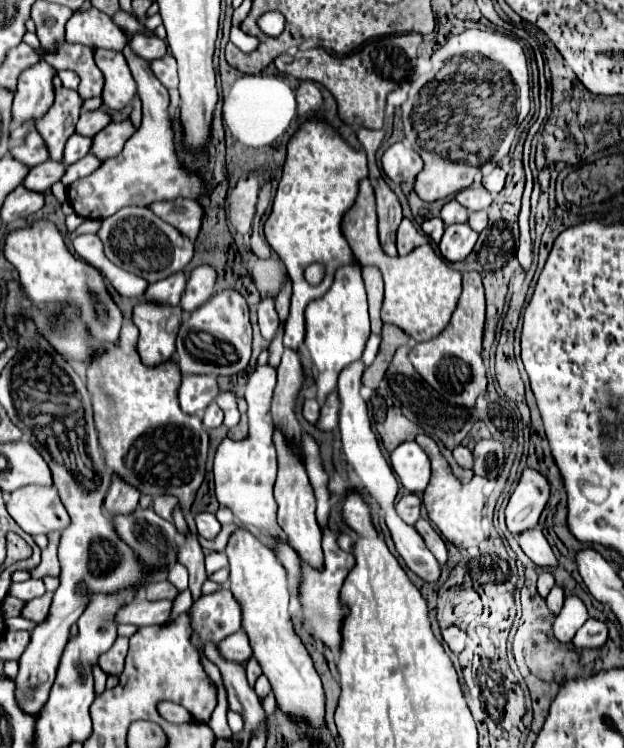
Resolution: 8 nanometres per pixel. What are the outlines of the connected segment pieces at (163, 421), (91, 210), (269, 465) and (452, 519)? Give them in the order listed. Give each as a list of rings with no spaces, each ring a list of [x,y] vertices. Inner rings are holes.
[[[126,319],[120,343],[112,351],[98,357],[86,375],[88,391],[94,403],[94,421],[100,433],[100,445],[104,449],[106,465],[122,479],[132,483],[142,493],[176,495],[180,507],[188,513],[188,527],[198,537],[203,549],[224,551],[230,535],[239,528],[231,523],[222,527],[218,539],[208,541],[198,535],[190,507],[196,499],[196,491],[202,485],[202,473],[208,455],[208,433],[202,419],[186,415],[178,405],[178,389],[182,373],[176,361],[168,359],[160,365],[146,367],[138,355],[138,329]],[[112,401],[112,405],[110,405]]]
[[[128,47],[124,49],[124,57],[138,83],[138,95],[142,99],[142,123],[138,131],[126,141],[124,151],[118,157],[104,161],[100,171],[94,171],[92,175],[68,185],[68,201],[84,219],[100,221],[128,205],[152,205],[156,201],[174,201],[178,197],[198,199],[210,193],[210,183],[202,177],[204,171],[200,167],[188,167],[178,157],[176,133],[172,127],[172,115],[168,111],[168,91],[152,75],[148,61],[136,57]]]
[[[270,365],[256,367],[254,373],[248,377],[244,397],[248,401],[248,419],[250,419],[250,433],[244,441],[224,439],[218,445],[214,457],[214,479],[216,479],[216,497],[222,505],[230,507],[240,525],[254,529],[256,535],[272,541],[280,541],[288,545],[288,537],[278,525],[276,519],[276,499],[274,499],[274,479],[276,479],[276,449],[272,443],[272,391],[276,387],[276,369]]]
[[[418,435],[416,443],[428,453],[428,457],[432,461],[432,477],[430,477],[430,483],[424,491],[424,499],[422,499],[424,505],[426,505],[430,521],[458,549],[462,549],[462,547],[468,549],[468,547],[480,545],[486,539],[486,535],[482,531],[482,507],[484,507],[484,483],[486,483],[486,479],[474,475],[470,483],[460,483],[454,477],[448,461],[440,455],[440,449],[438,449],[438,445],[432,437]]]

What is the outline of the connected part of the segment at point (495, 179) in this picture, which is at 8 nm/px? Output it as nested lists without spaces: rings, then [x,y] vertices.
[[[496,167],[494,171],[484,175],[482,179],[482,185],[486,188],[491,194],[496,194],[502,190],[505,185],[507,177],[507,172],[500,167]]]

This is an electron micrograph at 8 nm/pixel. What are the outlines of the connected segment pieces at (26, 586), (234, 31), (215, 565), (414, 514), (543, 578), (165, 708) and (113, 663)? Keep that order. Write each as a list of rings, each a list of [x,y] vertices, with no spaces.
[[[28,579],[24,583],[12,583],[10,595],[16,595],[18,599],[24,599],[24,601],[32,601],[32,599],[44,595],[44,583],[42,583],[42,579]]]
[[[240,27],[231,28],[230,41],[234,43],[240,51],[244,51],[244,53],[252,53],[252,51],[256,51],[256,49],[258,49],[258,45],[260,45],[260,41],[258,41],[256,37],[246,35]]]
[[[210,553],[210,555],[206,557],[206,573],[208,573],[208,575],[216,573],[218,569],[222,569],[222,567],[226,567],[226,565],[228,565],[228,561],[226,561],[226,555],[224,555],[224,553]]]
[[[408,493],[396,503],[396,511],[408,525],[414,525],[420,519],[420,505],[422,505],[420,497],[416,497],[414,493]]]
[[[544,571],[544,573],[540,573],[540,577],[538,577],[538,593],[542,595],[542,597],[546,597],[548,595],[548,591],[554,587],[554,573],[550,573],[550,571]]]
[[[160,703],[158,711],[160,711],[160,715],[162,715],[166,721],[170,721],[170,723],[174,723],[174,725],[192,723],[192,717],[188,715],[188,711],[184,711],[184,707],[180,707],[180,705],[176,705],[176,703]]]
[[[118,637],[116,643],[112,645],[110,651],[106,651],[102,657],[100,657],[100,669],[106,673],[106,675],[120,675],[122,669],[124,669],[124,657],[128,653],[128,639],[126,637]]]

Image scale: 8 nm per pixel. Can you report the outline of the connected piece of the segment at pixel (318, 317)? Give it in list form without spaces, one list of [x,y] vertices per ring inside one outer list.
[[[358,263],[348,265],[348,267],[340,267],[328,295],[324,295],[318,301],[312,301],[306,307],[306,339],[304,339],[304,343],[306,343],[310,357],[318,369],[316,397],[320,403],[324,403],[328,393],[332,389],[336,389],[336,381],[338,381],[340,371],[362,357],[366,341],[370,337],[366,291],[364,291],[360,271],[362,271],[362,267]]]

